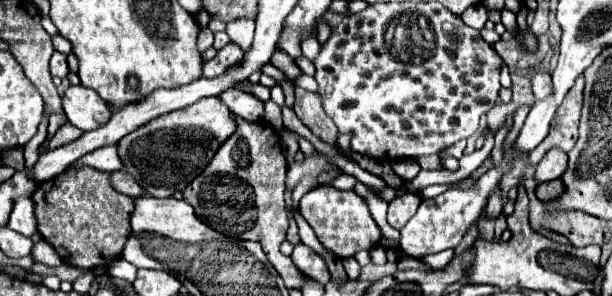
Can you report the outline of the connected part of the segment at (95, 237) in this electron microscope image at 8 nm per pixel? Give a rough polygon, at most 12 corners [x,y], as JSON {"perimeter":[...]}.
{"perimeter":[[69,167],[33,193],[39,235],[81,269],[109,267],[135,199]]}

